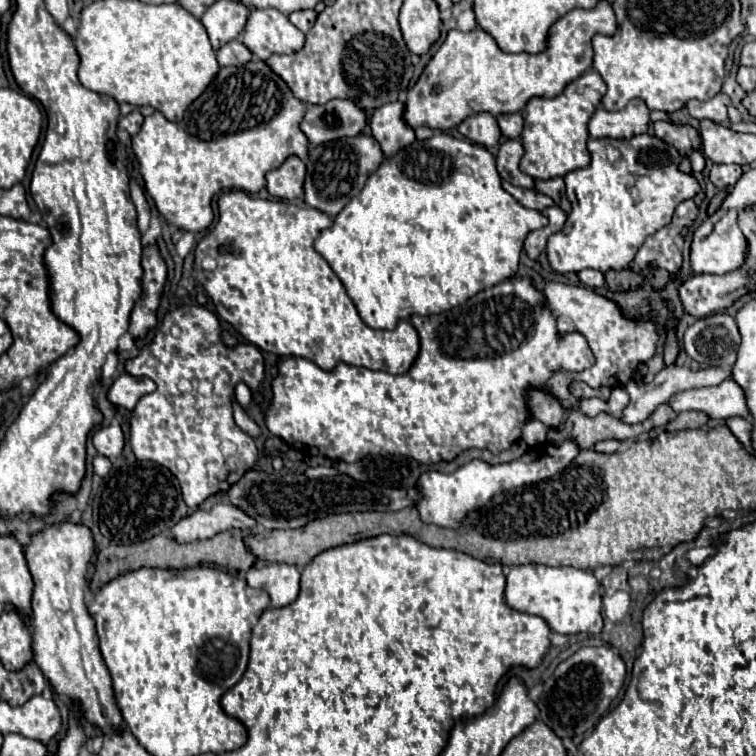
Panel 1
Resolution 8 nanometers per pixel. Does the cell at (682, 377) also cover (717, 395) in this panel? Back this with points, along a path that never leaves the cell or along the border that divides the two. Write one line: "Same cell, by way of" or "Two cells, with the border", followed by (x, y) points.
Two cells, with the border (668, 403), (670, 398), (674, 397), (674, 394), (691, 389), (718, 386), (718, 384), (732, 377)

